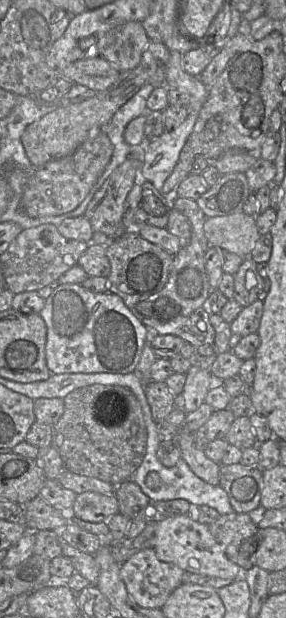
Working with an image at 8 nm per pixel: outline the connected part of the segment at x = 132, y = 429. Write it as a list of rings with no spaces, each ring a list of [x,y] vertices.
[[[94,384],[73,390],[63,398],[63,403],[63,414],[52,426],[52,446],[59,453],[64,470],[97,478],[114,486],[131,479],[145,456],[148,441],[142,409],[134,393],[124,386]]]

